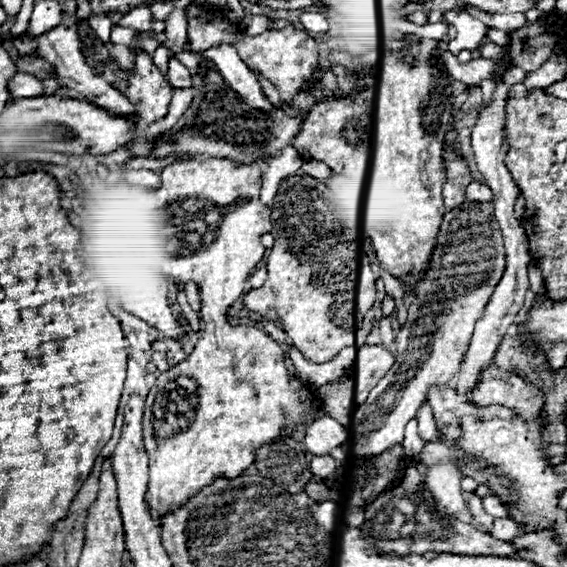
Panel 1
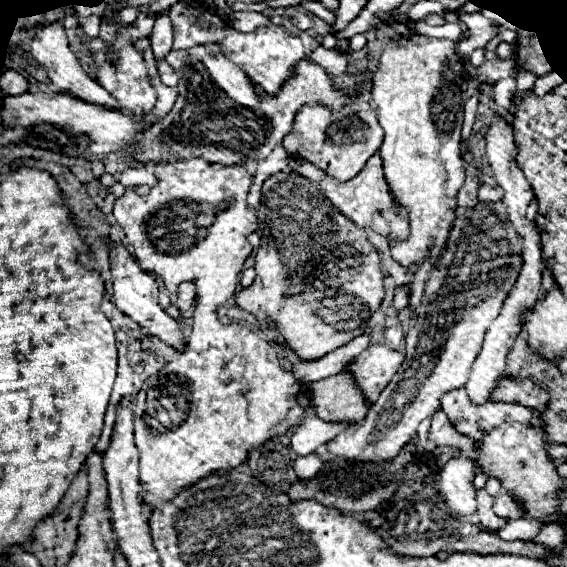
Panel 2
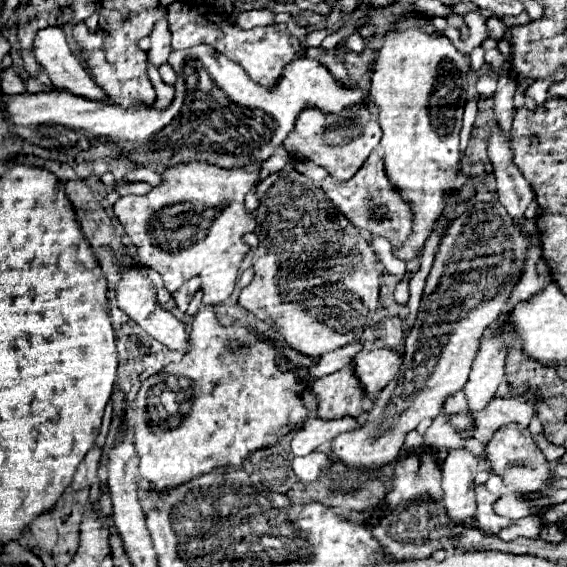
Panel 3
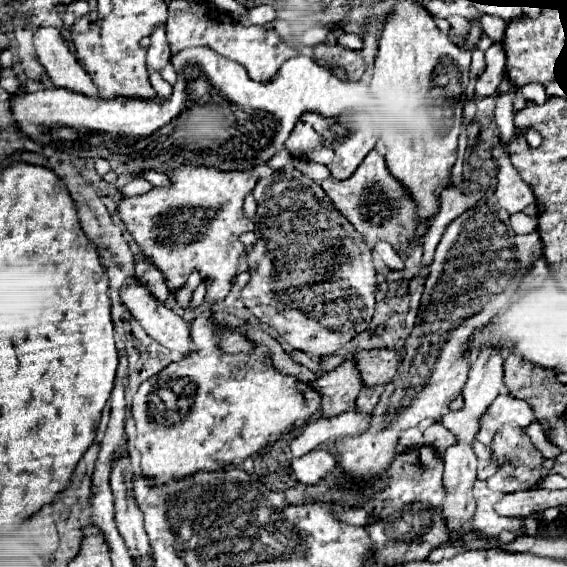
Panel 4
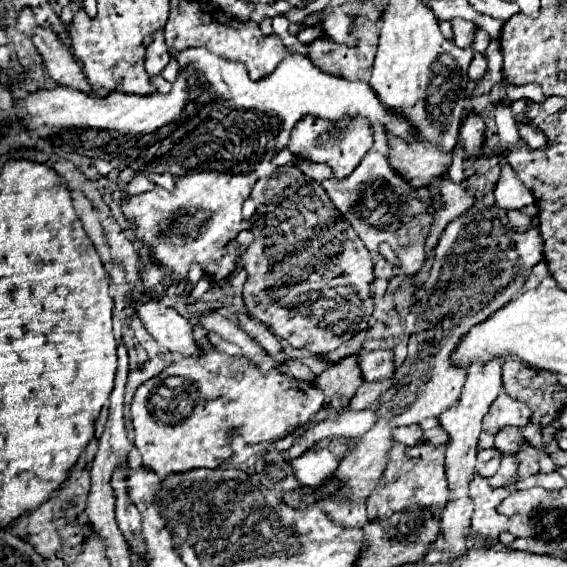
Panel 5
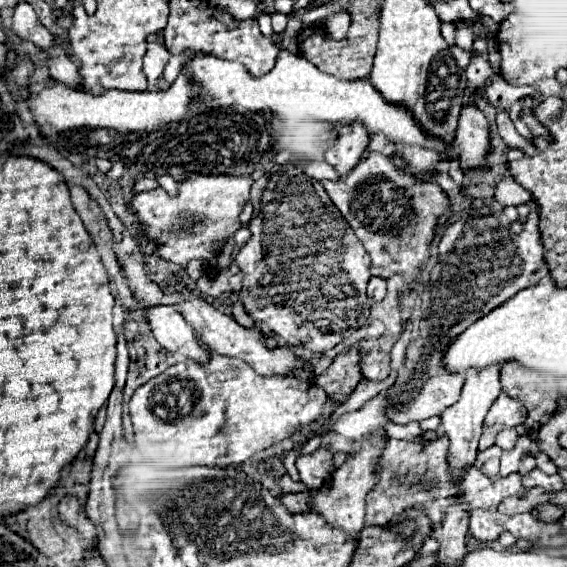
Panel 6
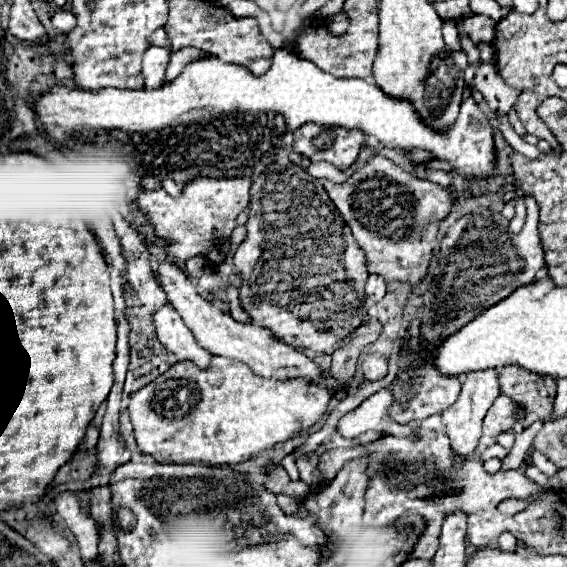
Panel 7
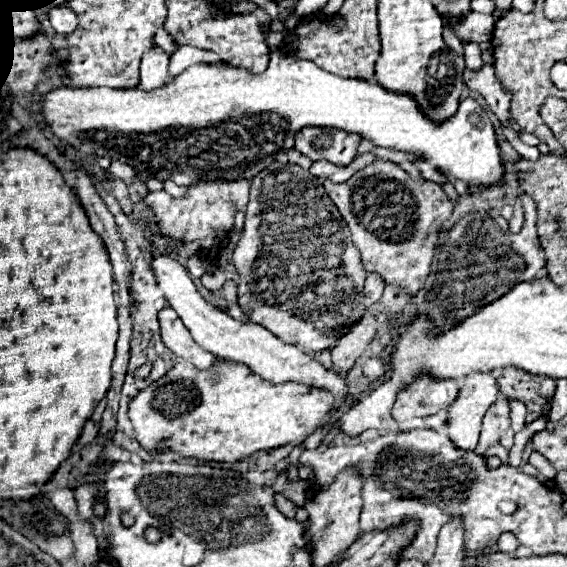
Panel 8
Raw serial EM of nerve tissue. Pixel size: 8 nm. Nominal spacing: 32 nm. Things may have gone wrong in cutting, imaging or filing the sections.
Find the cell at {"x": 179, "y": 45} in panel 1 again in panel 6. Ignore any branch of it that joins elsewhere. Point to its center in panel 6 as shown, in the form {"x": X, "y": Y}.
{"x": 156, "y": 60}

